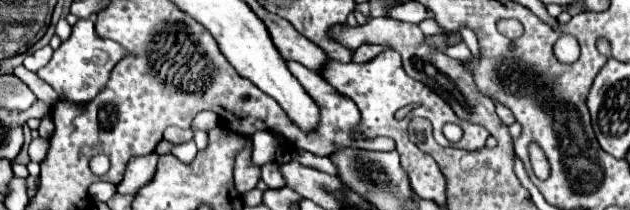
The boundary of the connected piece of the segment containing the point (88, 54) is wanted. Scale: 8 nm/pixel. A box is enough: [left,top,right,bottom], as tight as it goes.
[37,20,123,102]

